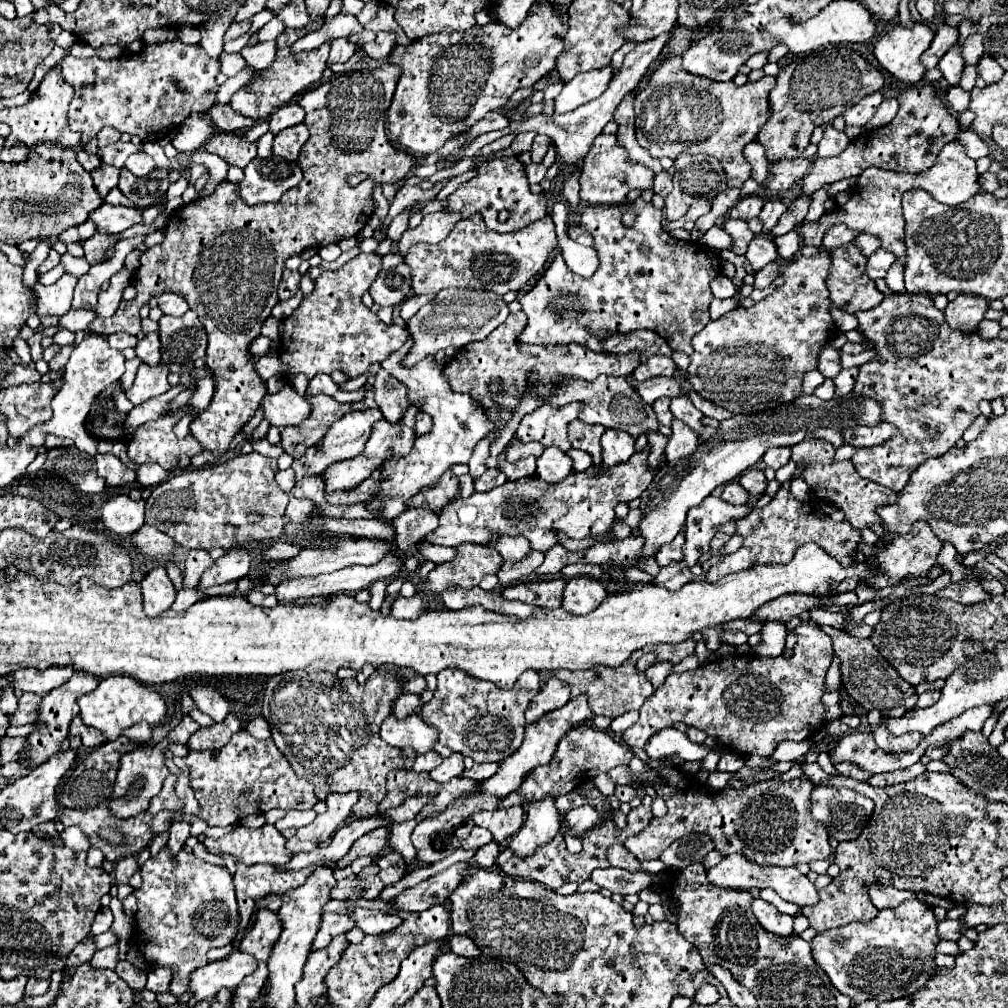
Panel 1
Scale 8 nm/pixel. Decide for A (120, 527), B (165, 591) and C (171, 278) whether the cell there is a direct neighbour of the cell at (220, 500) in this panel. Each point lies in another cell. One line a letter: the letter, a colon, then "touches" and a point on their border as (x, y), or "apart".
A: touches (144, 512)
B: apart
C: touches (217, 462)

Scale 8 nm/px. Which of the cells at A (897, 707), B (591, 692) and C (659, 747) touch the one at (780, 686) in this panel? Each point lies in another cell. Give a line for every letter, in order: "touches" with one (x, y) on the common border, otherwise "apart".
A: touches (831, 639)
B: touches (645, 699)
C: touches (655, 734)

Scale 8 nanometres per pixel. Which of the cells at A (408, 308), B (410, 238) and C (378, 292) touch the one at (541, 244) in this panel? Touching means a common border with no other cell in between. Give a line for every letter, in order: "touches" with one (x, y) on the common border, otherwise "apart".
A: touches (425, 293)
B: touches (430, 242)
C: touches (410, 276)

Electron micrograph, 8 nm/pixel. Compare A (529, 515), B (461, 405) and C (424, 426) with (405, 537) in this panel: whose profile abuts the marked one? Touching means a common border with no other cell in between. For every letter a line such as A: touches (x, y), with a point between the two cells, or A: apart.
A: touches (435, 529)
B: touches (399, 513)
C: apart

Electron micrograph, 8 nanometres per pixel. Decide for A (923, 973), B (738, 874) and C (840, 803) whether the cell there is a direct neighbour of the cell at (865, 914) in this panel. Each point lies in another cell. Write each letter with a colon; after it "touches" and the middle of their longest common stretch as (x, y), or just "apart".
A: touches (850, 922)
B: touches (815, 903)
C: touches (848, 840)

